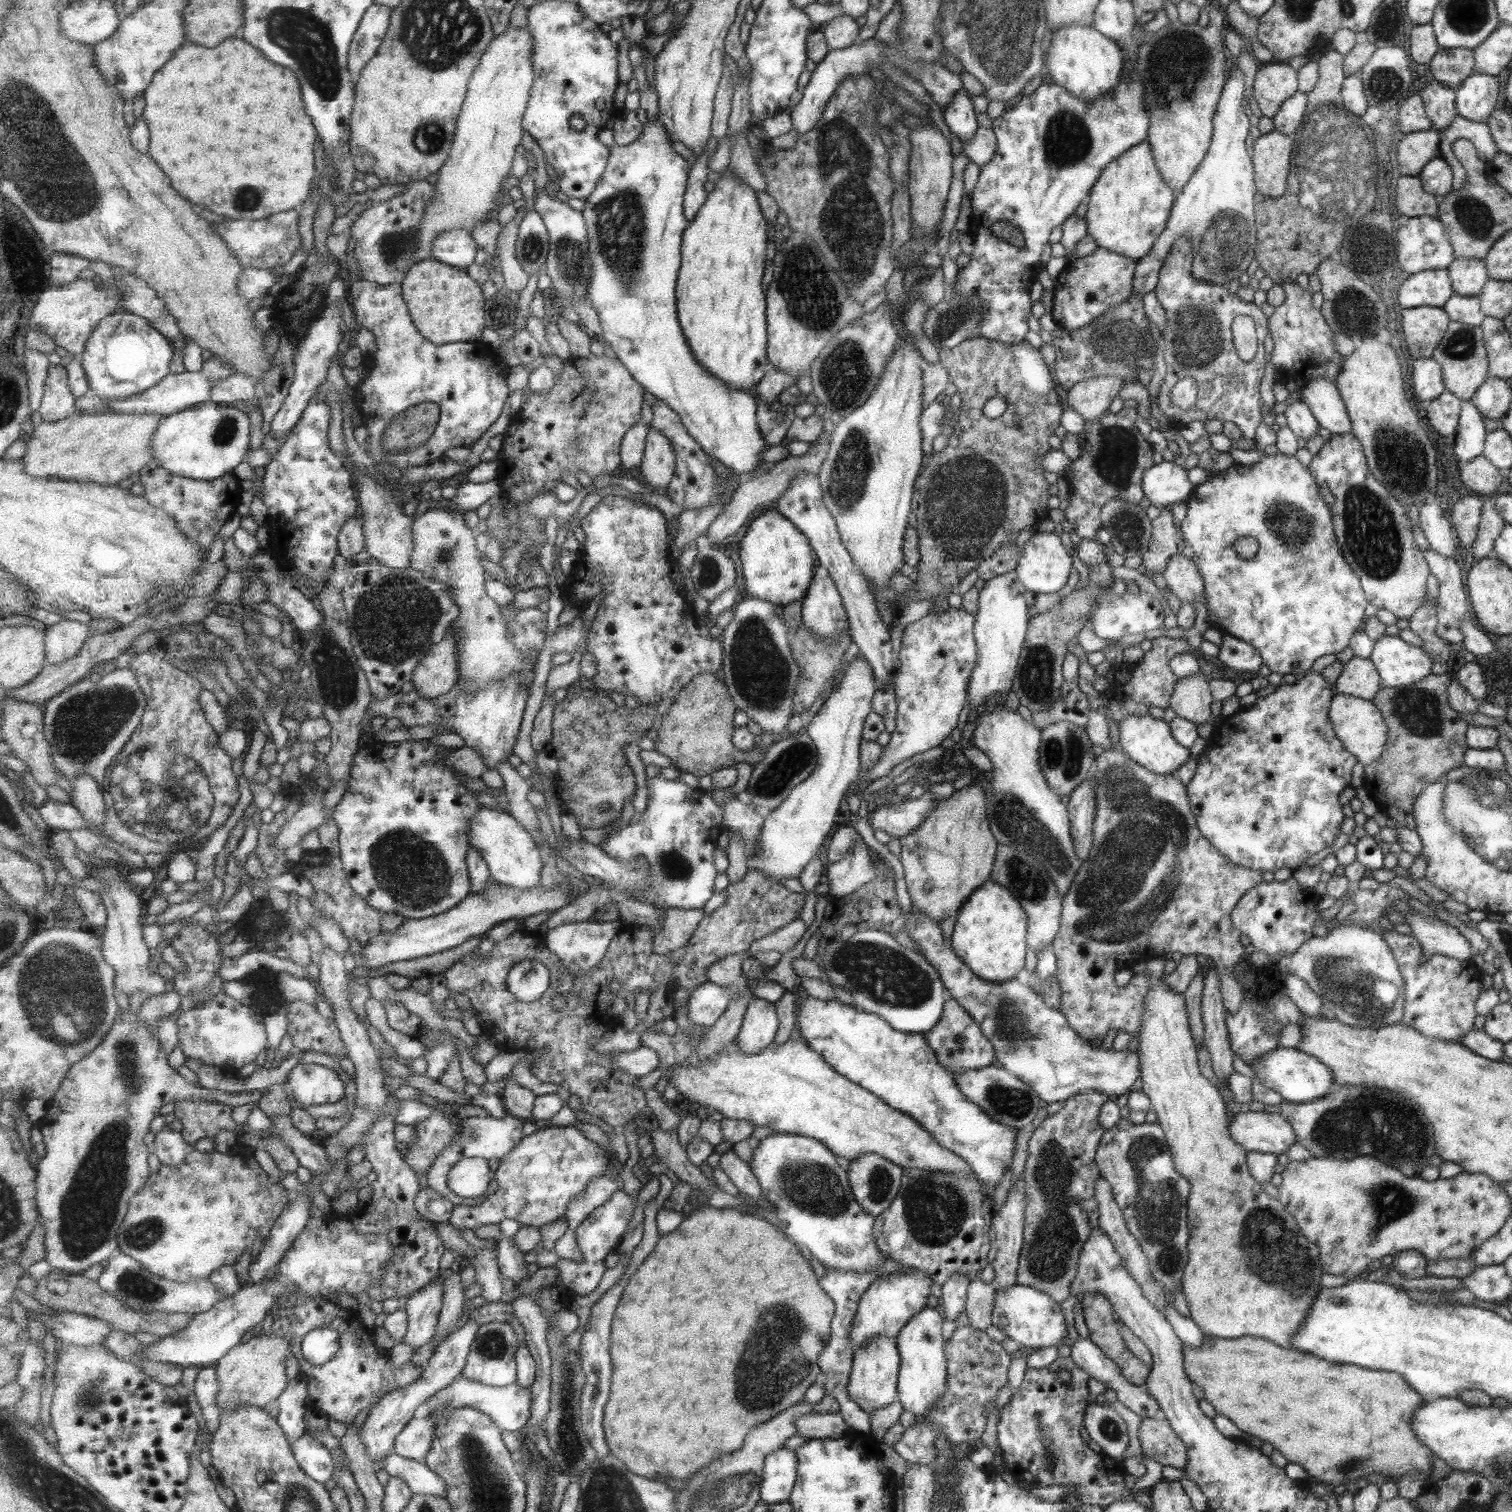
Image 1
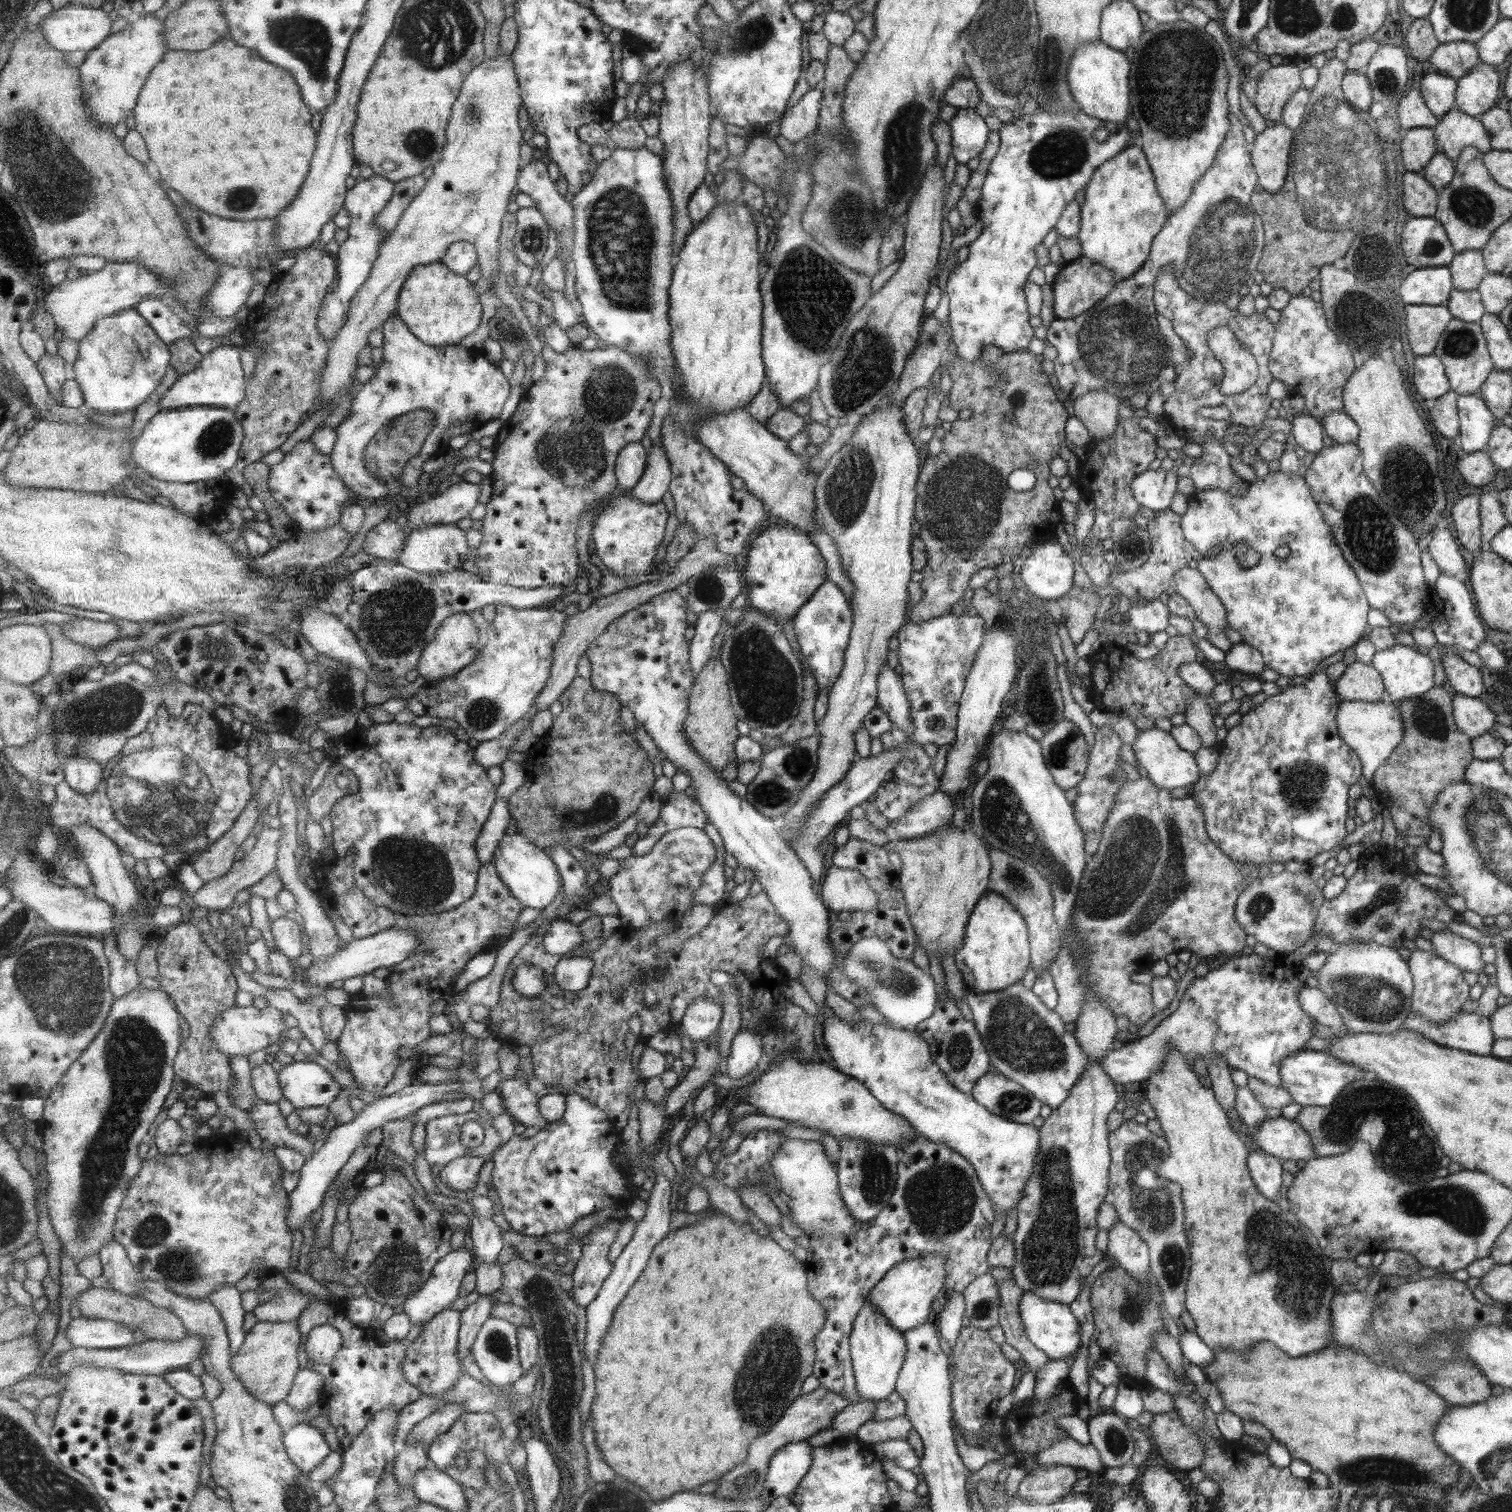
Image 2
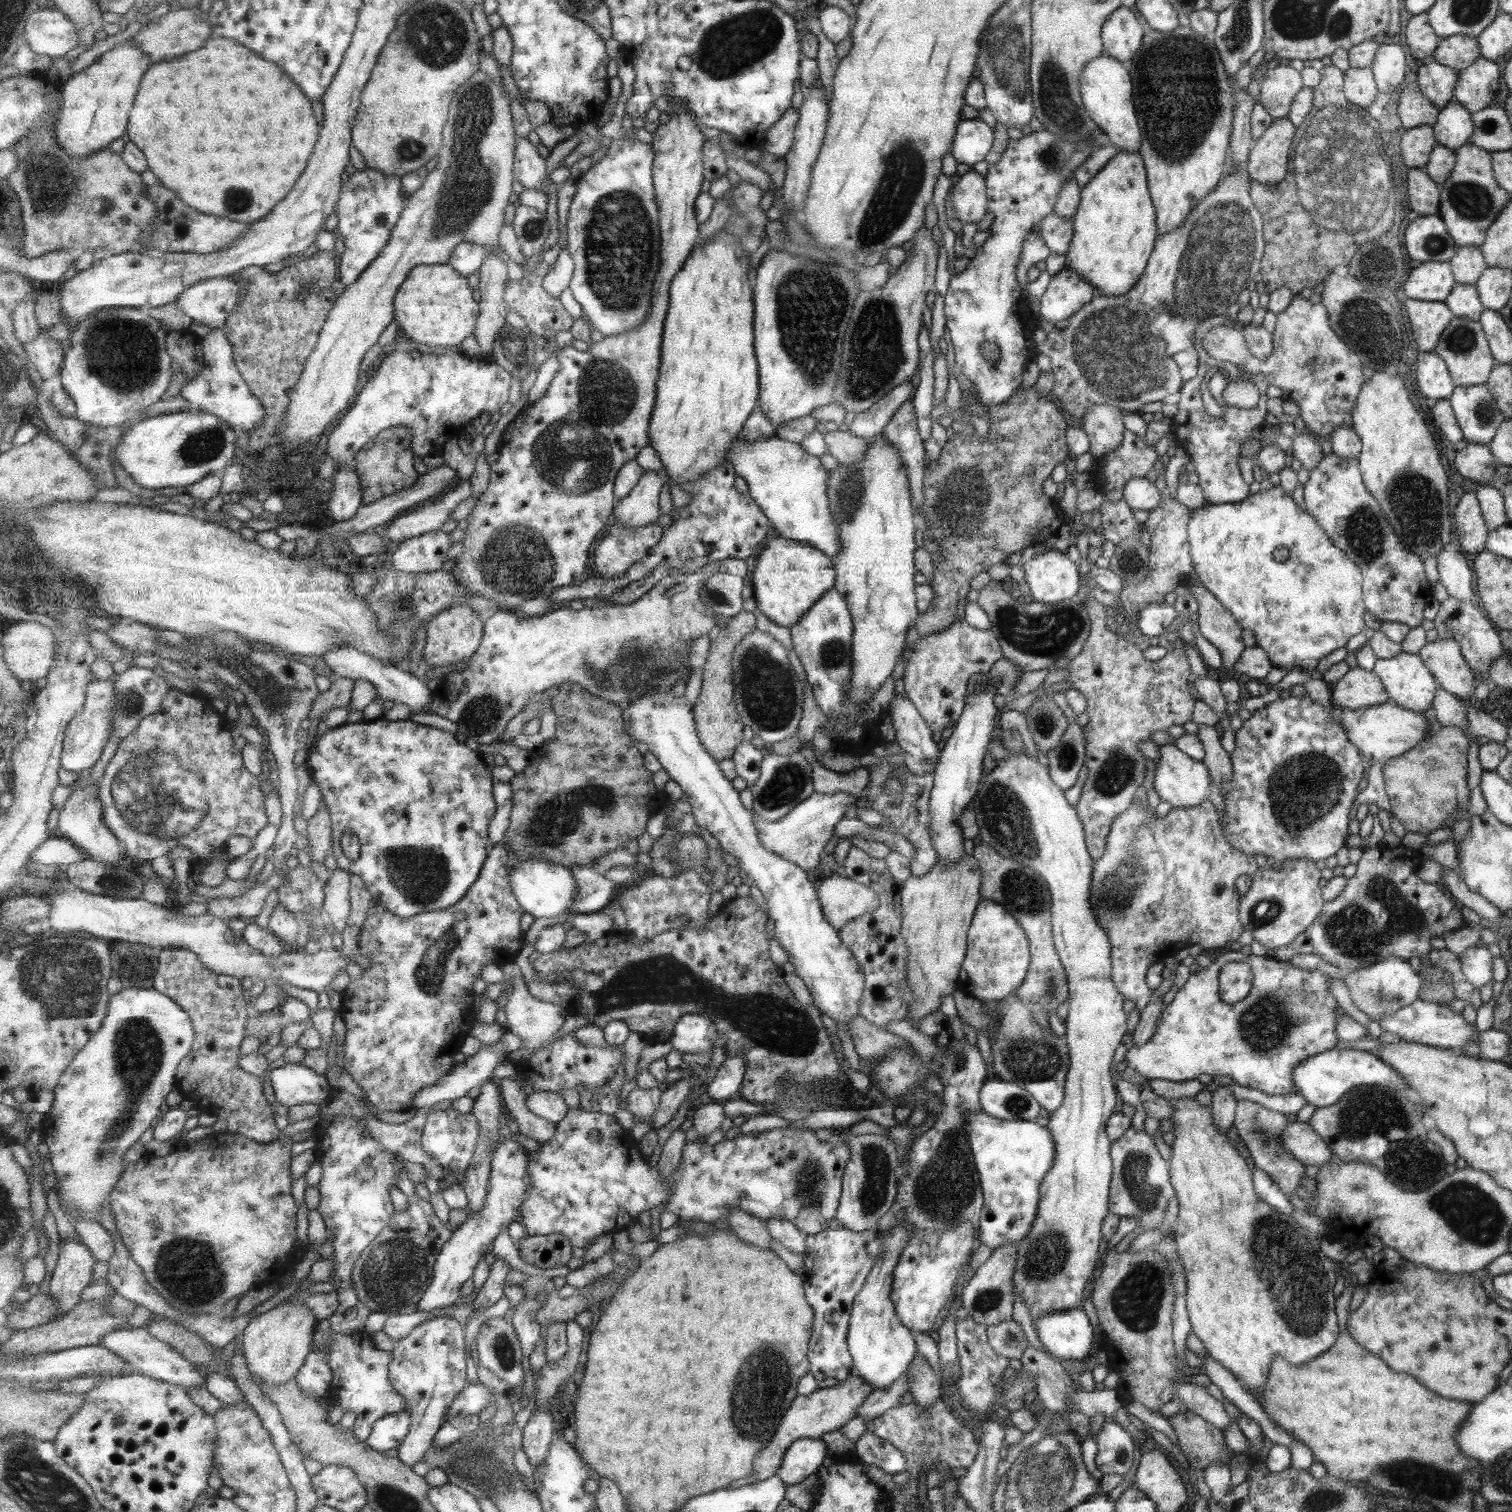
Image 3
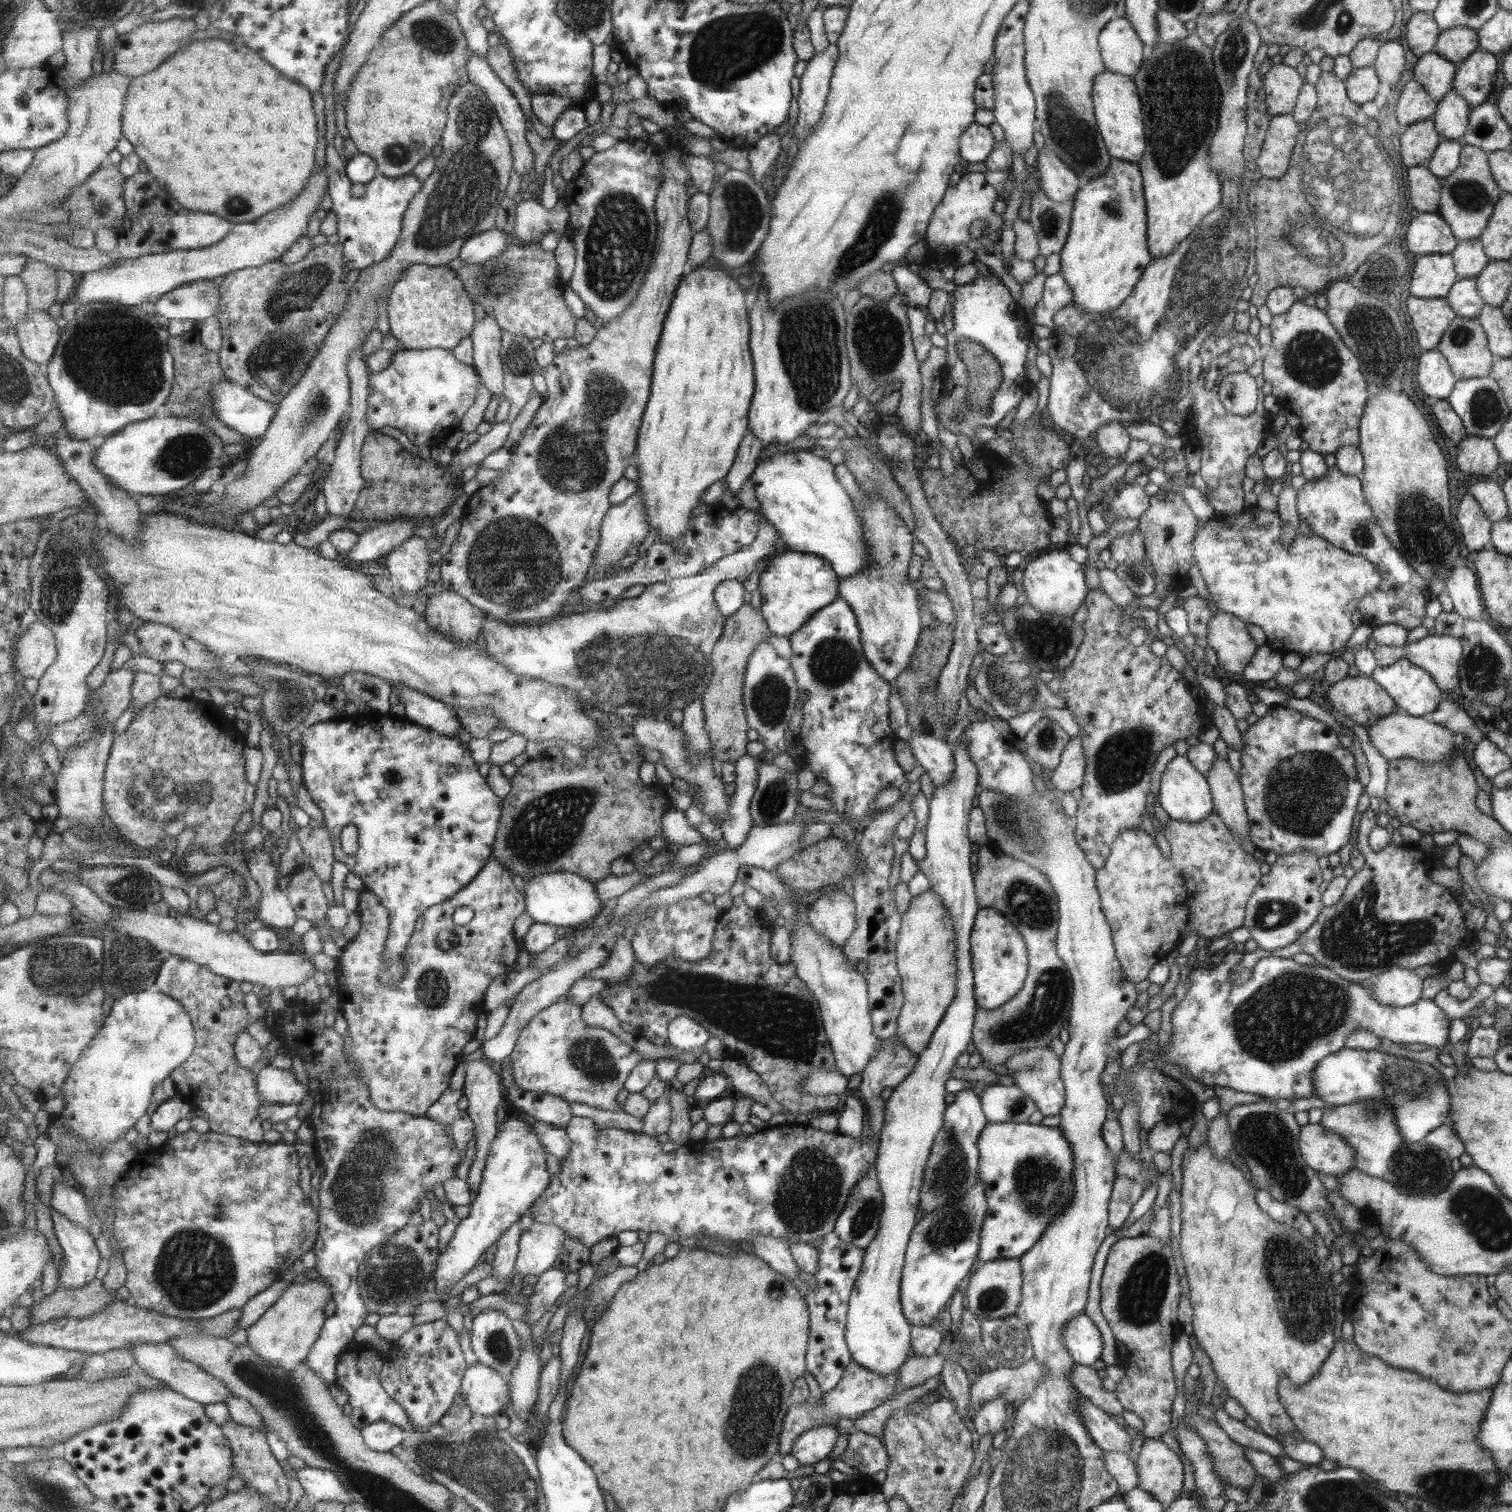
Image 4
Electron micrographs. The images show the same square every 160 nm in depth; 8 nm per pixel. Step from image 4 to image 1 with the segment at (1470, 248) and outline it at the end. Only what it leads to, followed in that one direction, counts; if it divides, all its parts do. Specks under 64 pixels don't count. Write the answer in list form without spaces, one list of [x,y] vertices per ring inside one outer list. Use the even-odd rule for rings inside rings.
[[[1457,258],[1447,268],[1455,294],[1476,297],[1489,279],[1485,262],[1477,258]]]

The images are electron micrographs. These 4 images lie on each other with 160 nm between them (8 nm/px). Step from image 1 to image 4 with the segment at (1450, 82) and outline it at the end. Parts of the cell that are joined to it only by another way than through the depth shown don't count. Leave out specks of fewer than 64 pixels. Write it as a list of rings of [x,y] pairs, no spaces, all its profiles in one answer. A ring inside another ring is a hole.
[[[1456,26],[1441,30],[1433,51],[1458,66],[1477,49],[1478,34],[1476,31],[1466,26]]]

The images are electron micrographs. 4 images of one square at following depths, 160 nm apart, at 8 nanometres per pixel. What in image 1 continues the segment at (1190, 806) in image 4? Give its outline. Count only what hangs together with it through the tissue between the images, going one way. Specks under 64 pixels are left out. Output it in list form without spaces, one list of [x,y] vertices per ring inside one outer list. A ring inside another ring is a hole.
[[[1125,715],[1117,721],[1118,742],[1129,758],[1143,765],[1155,774],[1175,774],[1176,770],[1188,760],[1188,748],[1180,744],[1170,733],[1170,725],[1163,718],[1151,715]]]

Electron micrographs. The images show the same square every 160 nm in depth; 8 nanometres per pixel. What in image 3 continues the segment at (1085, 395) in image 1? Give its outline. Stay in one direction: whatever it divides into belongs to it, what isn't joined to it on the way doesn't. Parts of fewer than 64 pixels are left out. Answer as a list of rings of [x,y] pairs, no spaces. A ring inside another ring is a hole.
[[[1097,404],[1089,406],[1079,422],[1088,438],[1088,451],[1094,457],[1101,457],[1107,451],[1121,444],[1123,432],[1123,413],[1115,406]]]

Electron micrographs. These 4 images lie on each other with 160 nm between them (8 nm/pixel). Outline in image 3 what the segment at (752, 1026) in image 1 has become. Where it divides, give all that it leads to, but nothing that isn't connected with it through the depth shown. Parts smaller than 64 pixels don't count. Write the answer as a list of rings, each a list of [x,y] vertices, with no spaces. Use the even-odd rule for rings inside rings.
[[[743,1053],[728,1057],[721,1065],[715,1080],[704,1087],[708,1088],[707,1094],[717,1102],[729,1101],[729,1098],[742,1090],[745,1069]]]

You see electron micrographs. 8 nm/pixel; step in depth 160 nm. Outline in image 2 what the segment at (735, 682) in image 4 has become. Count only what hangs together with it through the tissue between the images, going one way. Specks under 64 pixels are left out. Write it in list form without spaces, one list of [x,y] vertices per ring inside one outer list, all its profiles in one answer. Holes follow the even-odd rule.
[[[719,656],[711,658],[705,668],[696,676],[690,696],[689,716],[684,722],[684,733],[693,750],[708,762],[716,772],[722,773],[730,764],[738,763],[736,742],[741,736],[737,730],[737,720],[729,686],[729,675]]]

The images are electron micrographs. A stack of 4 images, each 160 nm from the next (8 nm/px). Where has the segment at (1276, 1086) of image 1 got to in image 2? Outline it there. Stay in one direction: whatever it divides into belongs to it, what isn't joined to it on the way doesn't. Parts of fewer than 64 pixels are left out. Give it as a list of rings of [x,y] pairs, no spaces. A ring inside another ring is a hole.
[[[1298,1050],[1289,1054],[1281,1060],[1279,1065],[1280,1086],[1283,1087],[1290,1096],[1292,1102],[1304,1106],[1329,1106],[1339,1091],[1357,1076],[1361,1070],[1356,1066],[1341,1062],[1338,1058],[1331,1056],[1325,1051]]]

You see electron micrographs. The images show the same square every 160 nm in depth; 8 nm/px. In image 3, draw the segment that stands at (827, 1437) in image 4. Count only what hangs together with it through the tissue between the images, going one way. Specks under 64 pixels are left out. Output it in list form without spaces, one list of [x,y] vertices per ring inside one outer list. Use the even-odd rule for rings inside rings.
[[[802,1438],[794,1441],[782,1457],[777,1475],[785,1485],[806,1480],[825,1463],[826,1444],[820,1438]]]

